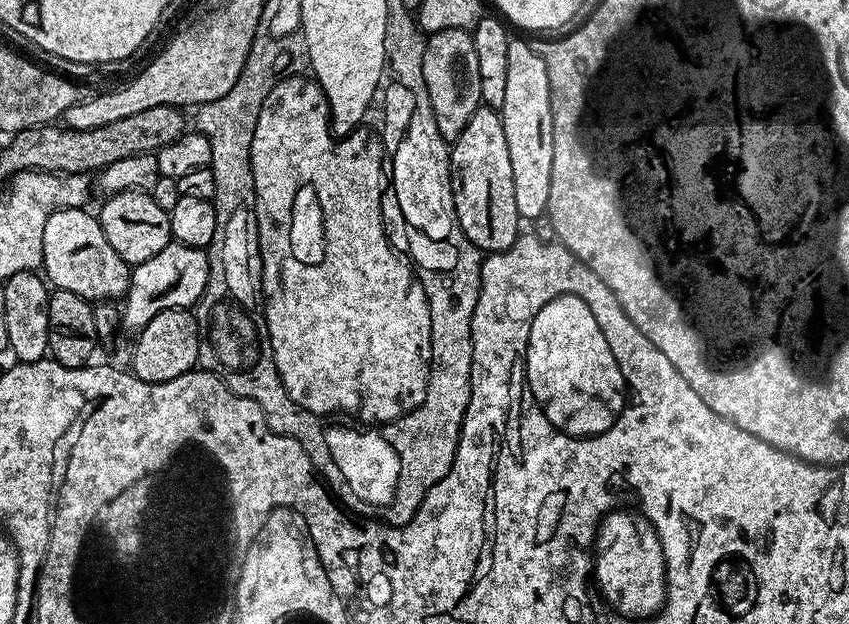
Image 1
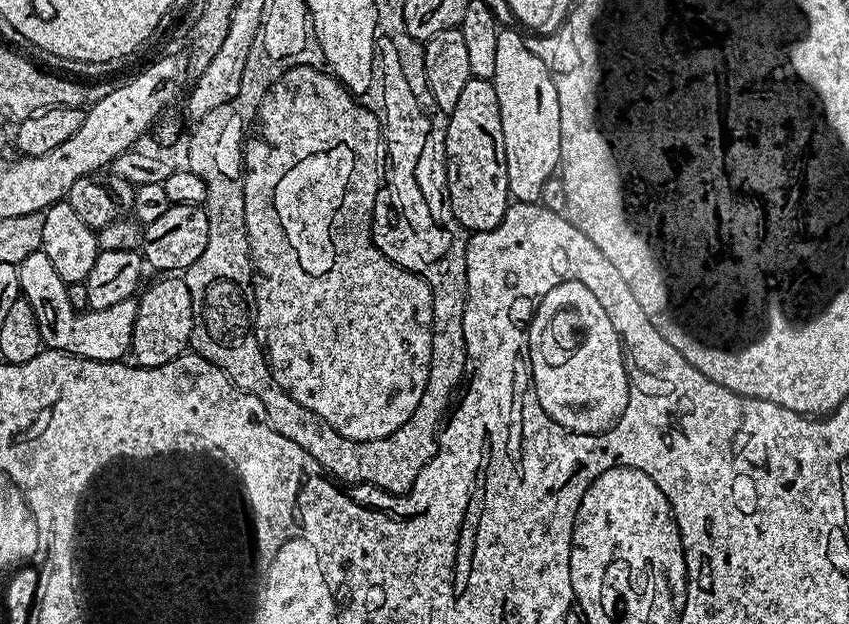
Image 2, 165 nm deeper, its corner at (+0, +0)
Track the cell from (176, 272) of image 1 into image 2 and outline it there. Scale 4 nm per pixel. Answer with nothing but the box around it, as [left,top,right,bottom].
[20,250,136,362]

